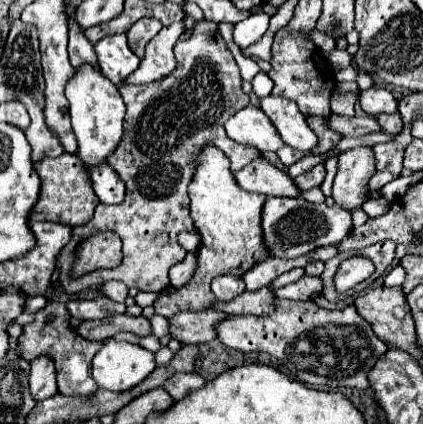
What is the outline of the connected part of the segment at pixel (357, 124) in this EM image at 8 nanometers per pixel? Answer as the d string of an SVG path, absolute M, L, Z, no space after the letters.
M330 113L328 115L328 127L336 133L340 133L342 137L362 137L374 131L380 131L380 125L374 117L362 115L362 117L344 117L344 115L336 115Z

